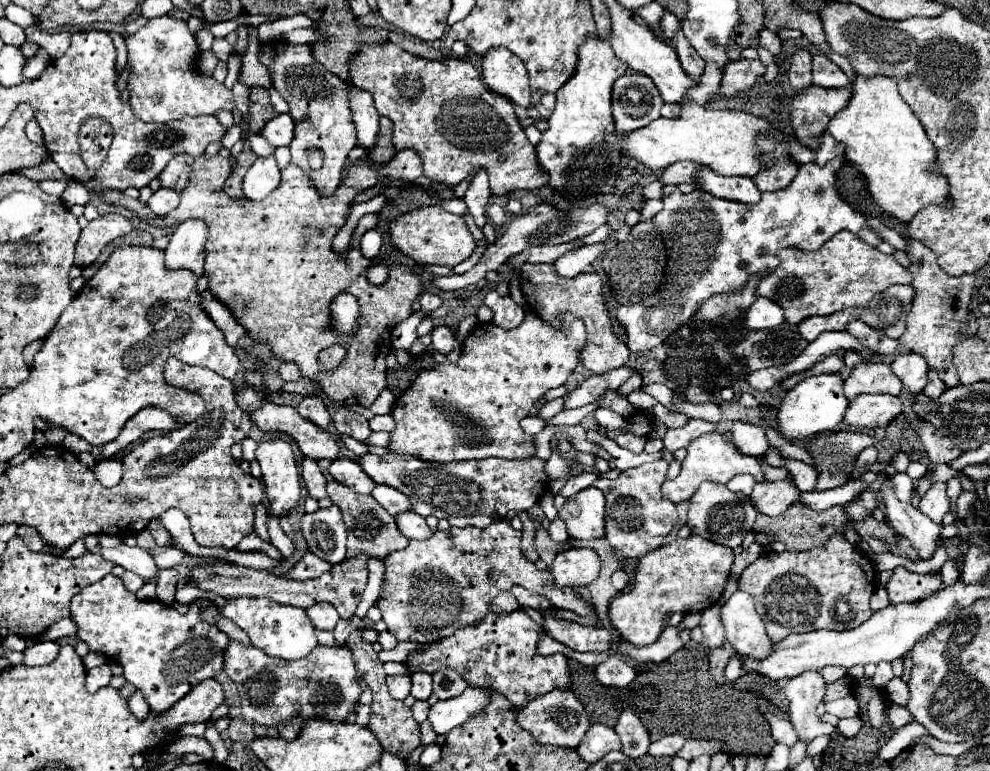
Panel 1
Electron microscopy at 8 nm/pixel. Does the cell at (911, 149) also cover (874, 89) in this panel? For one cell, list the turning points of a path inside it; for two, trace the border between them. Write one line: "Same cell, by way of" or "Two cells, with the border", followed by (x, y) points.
Same cell, by way of (893, 121)

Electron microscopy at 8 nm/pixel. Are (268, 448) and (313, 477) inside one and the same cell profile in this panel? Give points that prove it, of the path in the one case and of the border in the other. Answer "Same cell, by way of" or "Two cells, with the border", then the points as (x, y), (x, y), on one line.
Two cells, with the border (300, 464), (301, 480), (303, 486)

